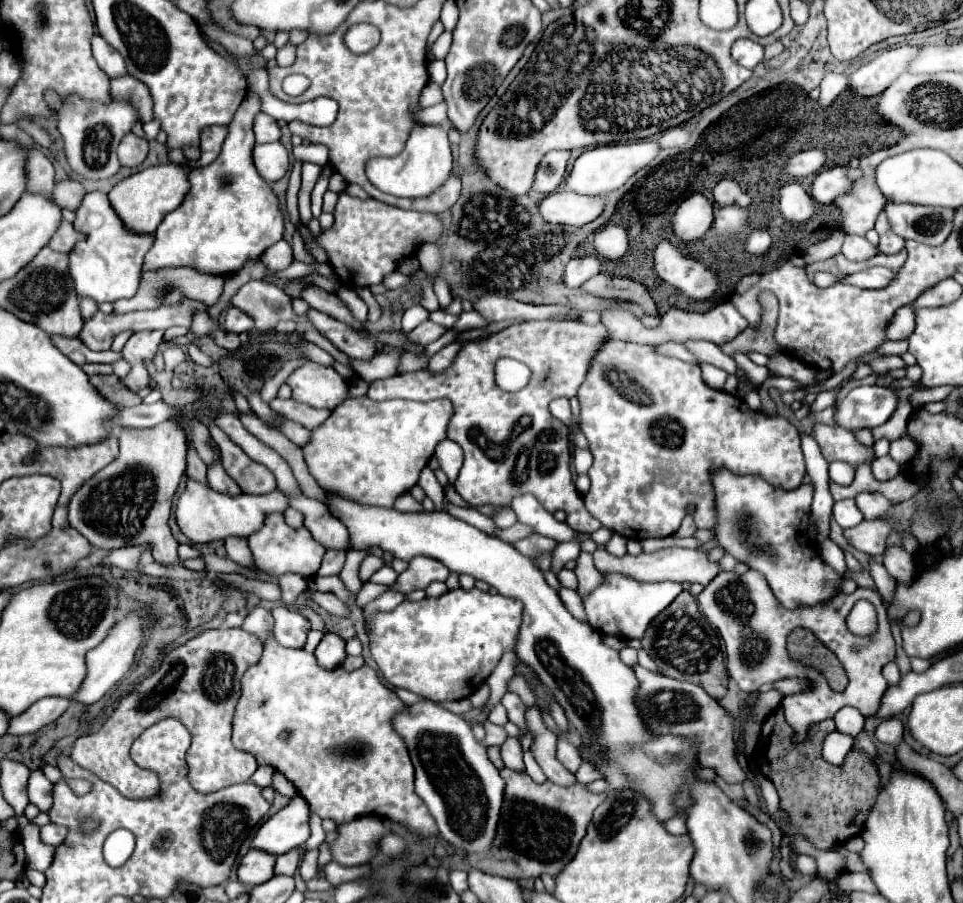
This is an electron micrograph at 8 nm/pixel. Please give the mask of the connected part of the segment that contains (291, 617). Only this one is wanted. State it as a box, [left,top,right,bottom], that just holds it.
[271,606,311,648]

